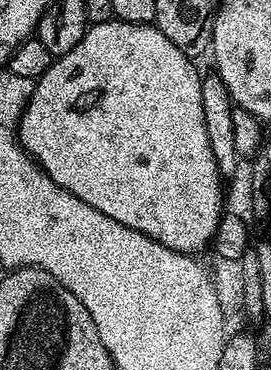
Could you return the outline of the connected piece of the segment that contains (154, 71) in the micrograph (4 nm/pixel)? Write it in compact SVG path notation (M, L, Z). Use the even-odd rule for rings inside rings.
M110 19L107 23L101 25L90 25L87 31L81 37L81 41L77 41L77 45L73 49L69 49L69 53L58 56L52 62L51 68L44 73L42 77L35 80L35 88L27 102L27 108L23 111L23 116L19 118L19 134L17 136L20 147L42 167L44 173L52 179L57 185L61 185L61 189L69 189L69 193L73 193L73 197L81 197L81 201L85 201L85 205L93 205L93 209L101 209L101 213L105 213L105 217L113 217L113 221L117 221L121 225L125 225L129 229L137 229L137 233L145 233L149 237L153 237L153 241L161 241L161 245L165 245L174 251L180 251L186 255L195 255L199 253L202 247L210 248L212 239L217 233L218 223L221 221L225 206L223 206L223 183L224 180L217 169L217 161L213 159L213 149L209 147L209 133L205 133L205 109L201 109L201 71L195 68L196 64L187 58L185 53L181 53L181 49L177 49L177 45L173 45L173 41L169 41L169 37L165 37L165 33L158 31L156 27L149 23L126 23L120 19Z

